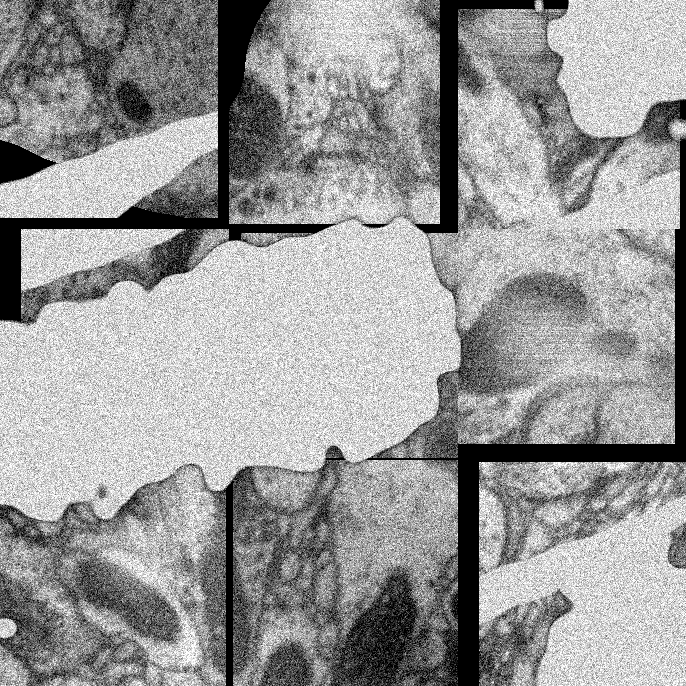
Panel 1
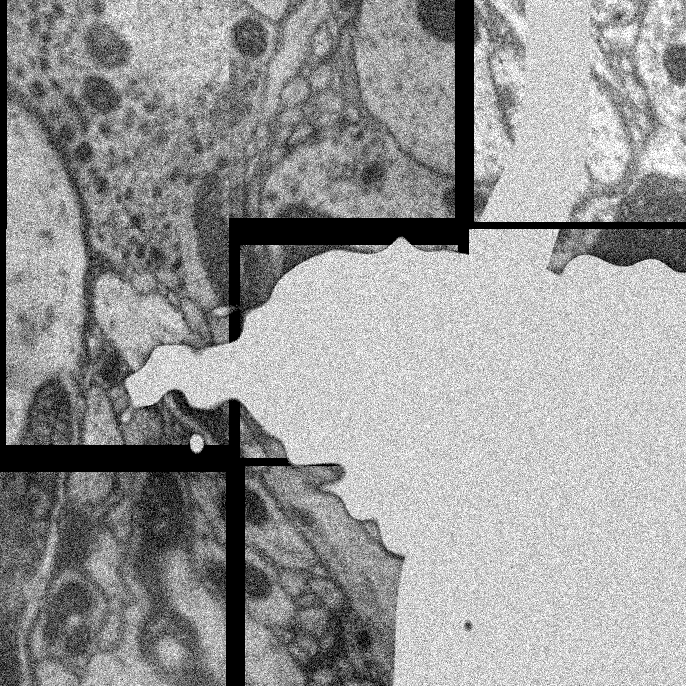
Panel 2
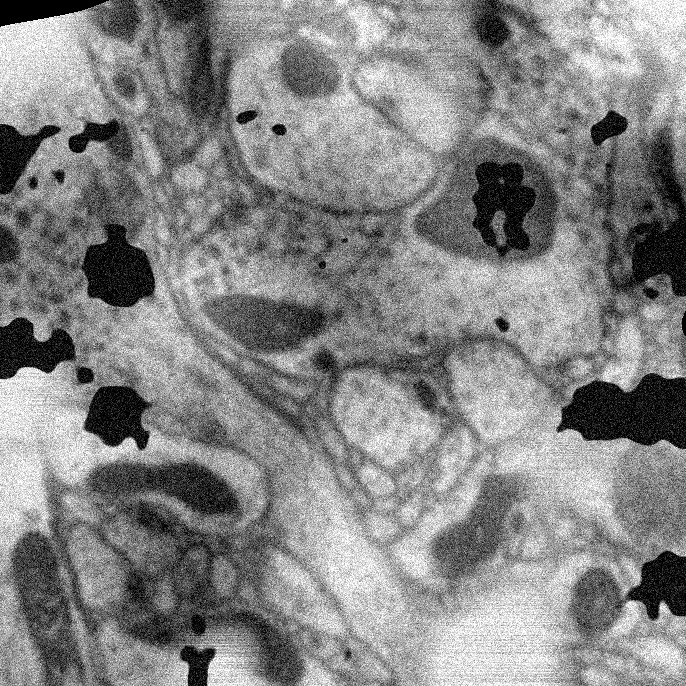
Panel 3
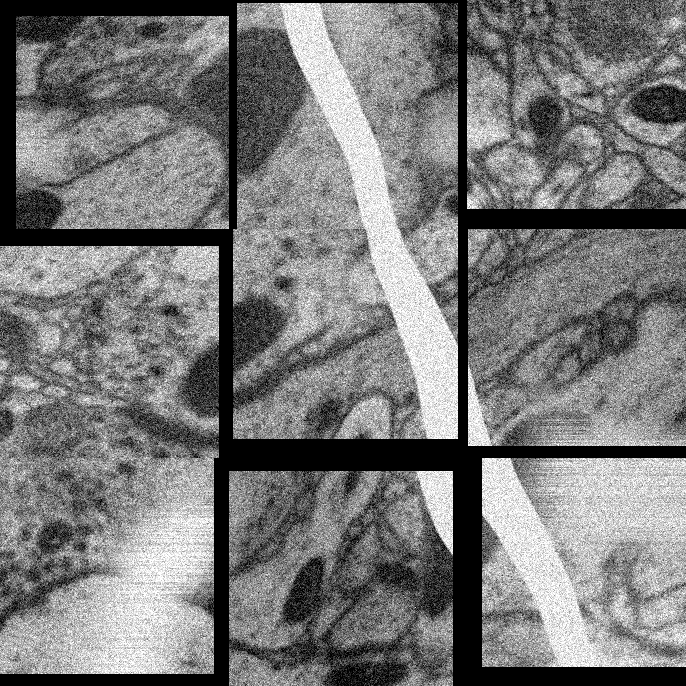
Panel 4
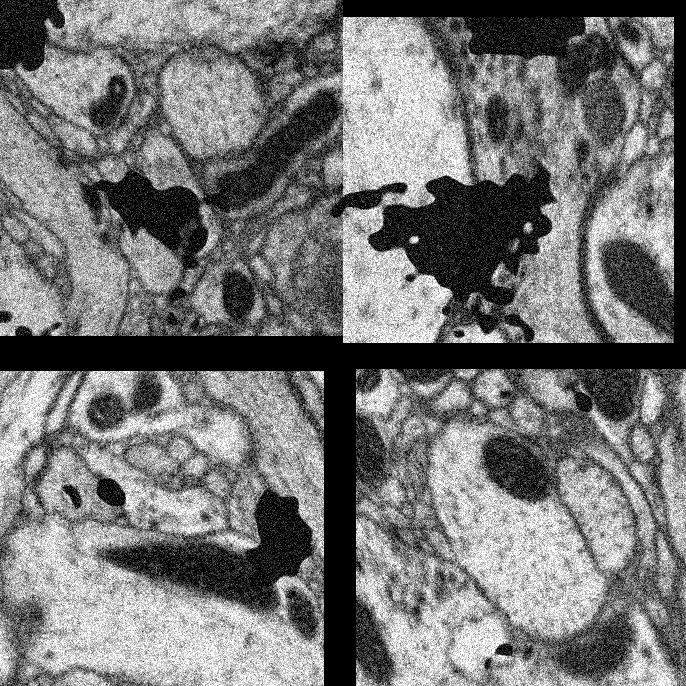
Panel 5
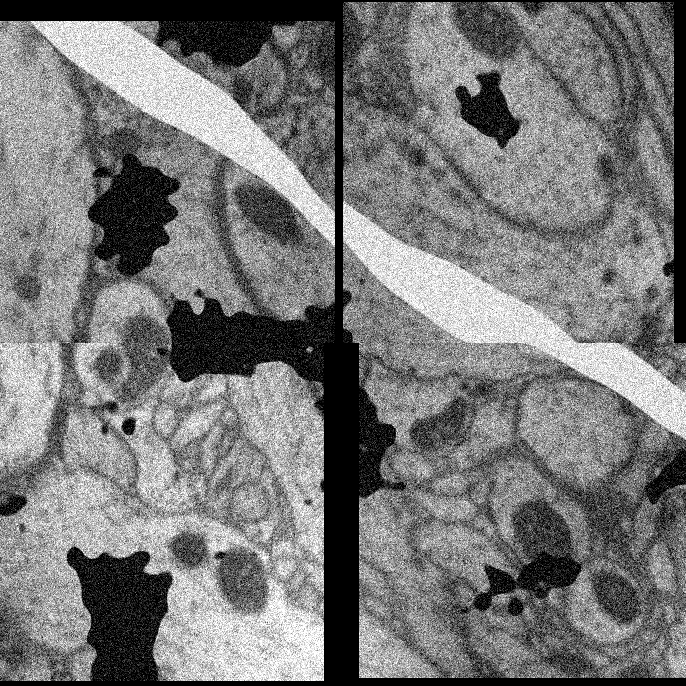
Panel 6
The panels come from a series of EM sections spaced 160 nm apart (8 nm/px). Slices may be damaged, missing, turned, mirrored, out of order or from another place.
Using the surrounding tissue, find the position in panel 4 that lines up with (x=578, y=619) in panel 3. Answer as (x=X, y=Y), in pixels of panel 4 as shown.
(x=678, y=132)

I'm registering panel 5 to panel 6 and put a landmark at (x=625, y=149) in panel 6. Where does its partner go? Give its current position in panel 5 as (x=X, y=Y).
(x=632, y=590)

